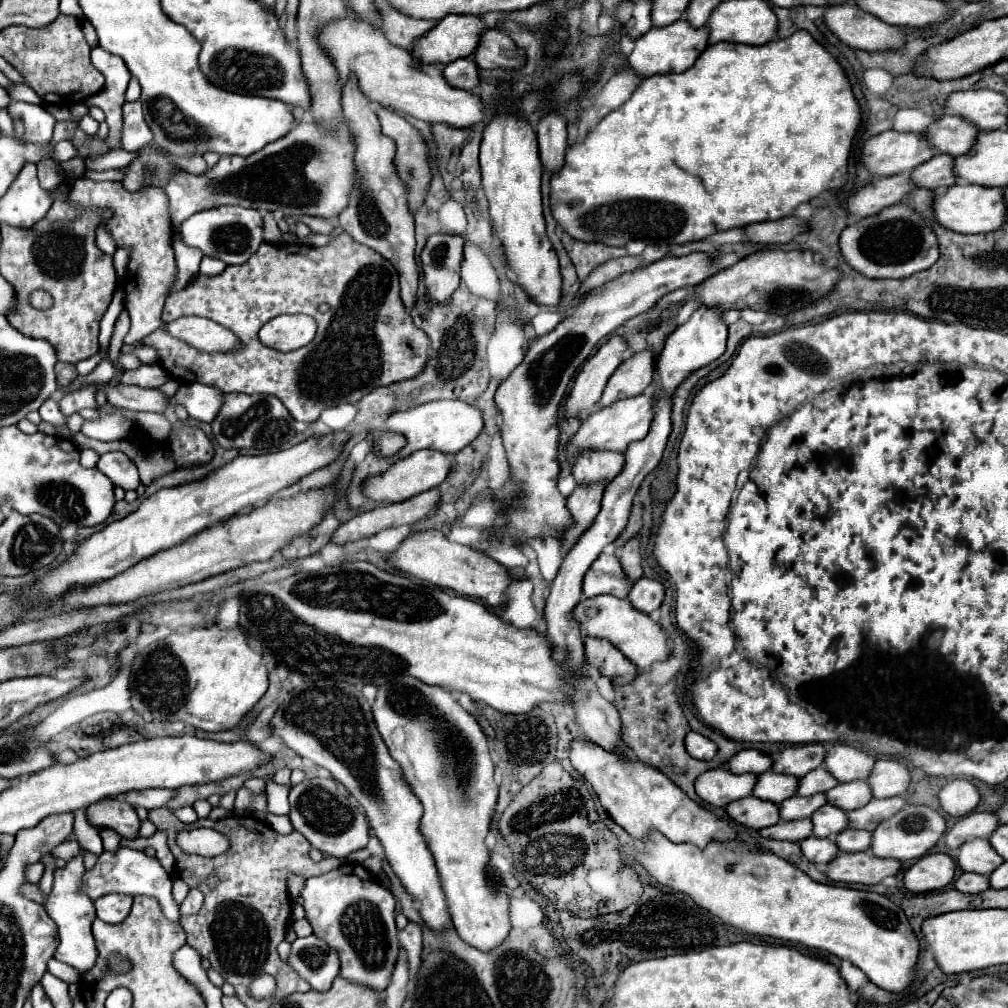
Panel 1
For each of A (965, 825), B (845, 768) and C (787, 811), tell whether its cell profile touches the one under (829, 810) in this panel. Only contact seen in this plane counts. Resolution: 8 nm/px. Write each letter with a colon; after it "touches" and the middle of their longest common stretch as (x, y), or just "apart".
A: apart
B: apart
C: touches (818, 808)

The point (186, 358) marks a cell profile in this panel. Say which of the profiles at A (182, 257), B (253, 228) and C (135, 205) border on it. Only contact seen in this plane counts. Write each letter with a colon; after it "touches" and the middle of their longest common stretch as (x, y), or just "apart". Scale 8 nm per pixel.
A: touches (186, 284)
B: touches (248, 258)
C: touches (162, 309)

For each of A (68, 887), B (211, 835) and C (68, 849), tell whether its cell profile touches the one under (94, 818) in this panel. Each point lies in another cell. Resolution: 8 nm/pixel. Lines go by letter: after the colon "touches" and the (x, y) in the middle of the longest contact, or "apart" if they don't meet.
A: apart
B: apart
C: apart

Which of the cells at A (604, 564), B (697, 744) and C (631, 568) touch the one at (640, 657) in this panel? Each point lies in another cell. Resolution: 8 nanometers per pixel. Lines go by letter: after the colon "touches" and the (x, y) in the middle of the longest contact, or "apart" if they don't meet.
A: touches (607, 594)
B: apart
C: apart

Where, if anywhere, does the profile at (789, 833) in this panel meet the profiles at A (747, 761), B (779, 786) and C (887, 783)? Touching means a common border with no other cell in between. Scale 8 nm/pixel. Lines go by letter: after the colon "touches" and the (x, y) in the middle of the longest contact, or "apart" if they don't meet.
A: apart
B: apart
C: apart

